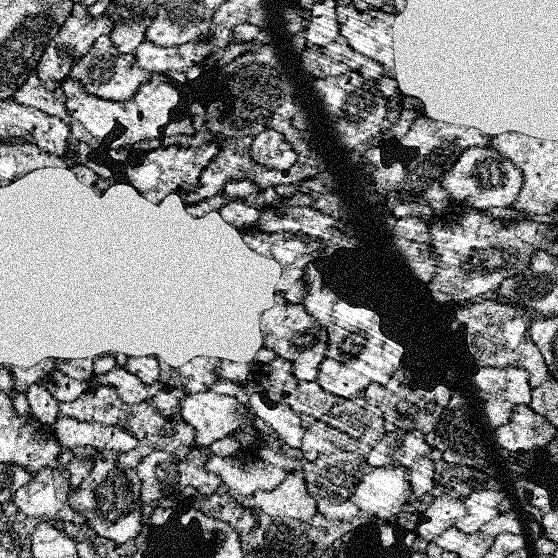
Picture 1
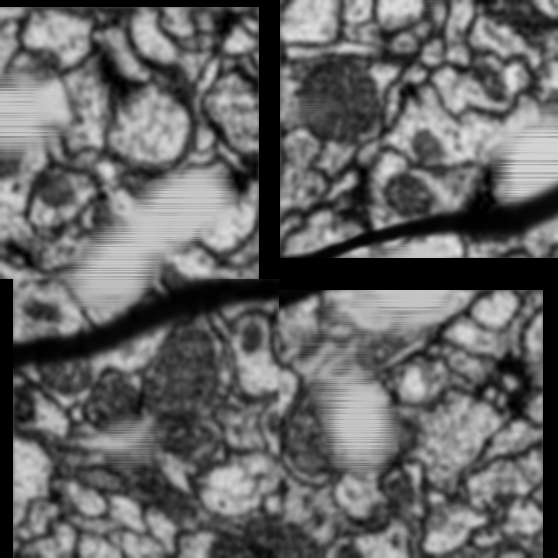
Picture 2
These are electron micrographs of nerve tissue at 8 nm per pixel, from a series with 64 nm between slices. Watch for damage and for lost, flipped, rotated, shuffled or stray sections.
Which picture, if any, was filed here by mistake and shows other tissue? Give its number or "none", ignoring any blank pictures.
none

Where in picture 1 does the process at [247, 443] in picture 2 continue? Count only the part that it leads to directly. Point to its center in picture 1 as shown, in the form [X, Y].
[350, 426]

